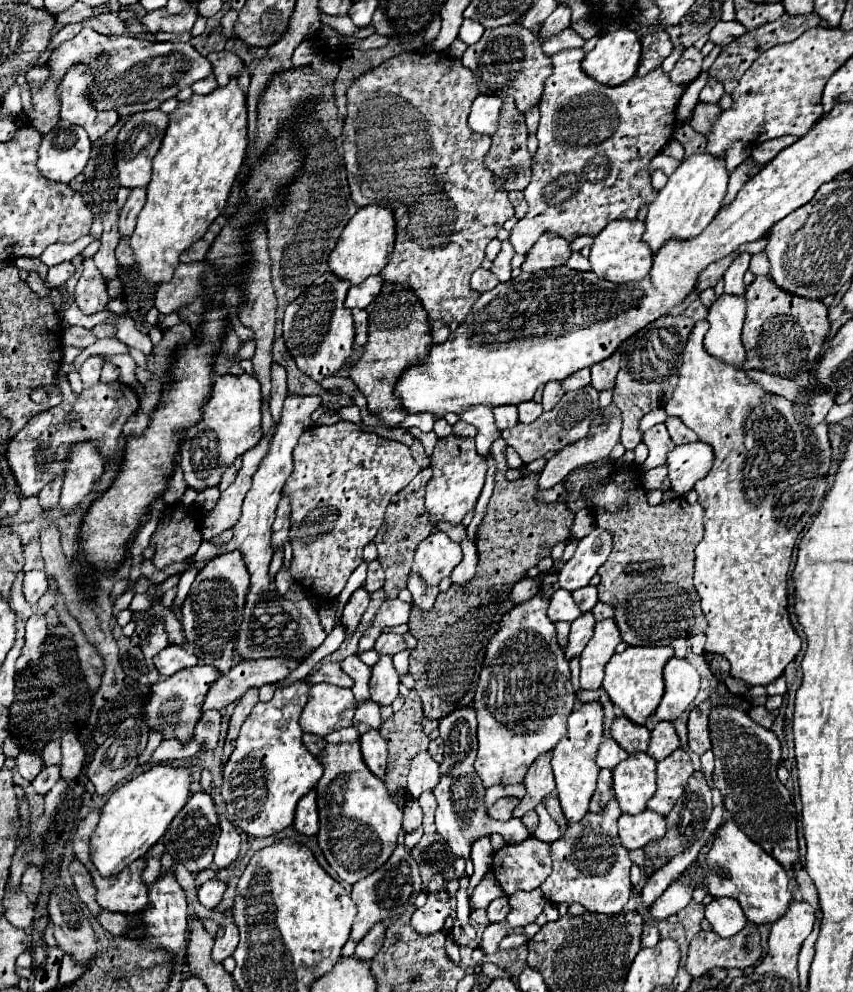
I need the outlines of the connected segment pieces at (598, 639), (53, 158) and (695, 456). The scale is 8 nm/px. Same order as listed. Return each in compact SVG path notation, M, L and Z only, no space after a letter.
M604 619L594 625L594 637L586 645L580 659L580 687L598 689L604 679L604 665L614 655L614 647L620 643L620 631L614 619Z
M60 121L48 135L42 137L42 145L38 149L38 169L50 181L70 183L86 167L90 149L90 139L82 127Z
M696 441L688 445L674 447L666 457L670 489L682 497L692 491L698 479L704 479L712 467L712 451L710 445Z

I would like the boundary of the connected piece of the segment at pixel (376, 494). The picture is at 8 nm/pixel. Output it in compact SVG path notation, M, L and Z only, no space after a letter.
M348 421L310 427L294 449L294 471L282 491L292 501L292 579L318 599L334 601L346 587L348 577L362 563L362 551L370 541L374 541L392 495L402 491L418 473L420 465L412 459L410 449L398 441L362 431L358 425Z

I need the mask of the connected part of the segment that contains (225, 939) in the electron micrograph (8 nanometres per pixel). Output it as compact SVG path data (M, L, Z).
M228 909L224 913L224 921L220 923L220 929L216 933L216 943L212 949L212 959L216 963L222 963L226 957L230 957L234 953L238 945L238 927L234 923L234 915L232 909Z

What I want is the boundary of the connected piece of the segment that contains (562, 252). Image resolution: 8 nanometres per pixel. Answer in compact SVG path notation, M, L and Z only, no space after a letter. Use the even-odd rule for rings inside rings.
M544 233L538 243L532 247L532 251L526 255L526 261L522 265L522 271L534 273L542 269L552 269L566 265L570 259L570 245L566 239L554 235L554 233Z

